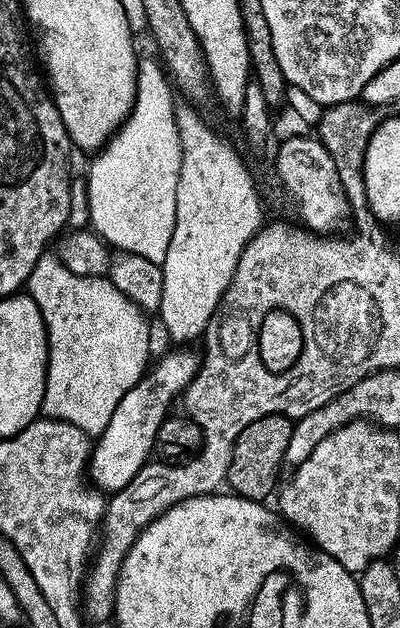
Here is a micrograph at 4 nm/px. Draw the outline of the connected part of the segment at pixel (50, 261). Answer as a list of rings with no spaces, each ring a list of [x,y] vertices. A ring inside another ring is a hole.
[[[45,254],[40,257],[34,266],[26,283],[26,292],[29,297],[38,304],[39,311],[42,312],[44,327],[47,328],[48,342],[72,342],[68,344],[72,352],[58,350],[60,356],[54,360],[66,362],[68,366],[68,390],[64,384],[58,390],[52,390],[46,405],[45,417],[58,419],[59,422],[72,423],[75,427],[82,428],[91,435],[98,436],[105,430],[113,415],[114,408],[118,401],[143,378],[150,361],[150,328],[146,320],[147,315],[134,304],[124,293],[114,288],[107,277],[82,277],[70,272],[65,265],[60,262],[57,255]],[[74,362],[82,362],[78,368],[78,374],[74,374]]]

